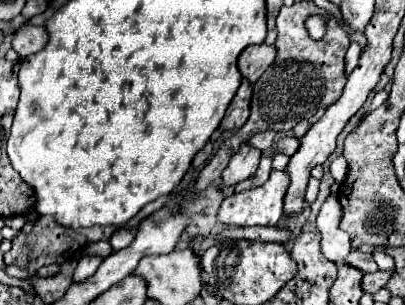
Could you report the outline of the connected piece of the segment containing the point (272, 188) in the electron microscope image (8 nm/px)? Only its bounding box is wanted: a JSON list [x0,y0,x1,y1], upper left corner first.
[217,170,289,226]

